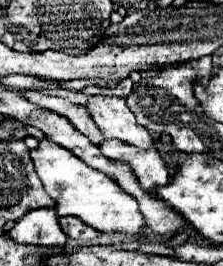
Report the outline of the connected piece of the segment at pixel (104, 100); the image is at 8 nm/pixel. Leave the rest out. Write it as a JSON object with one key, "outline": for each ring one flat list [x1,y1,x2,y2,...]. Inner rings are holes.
{"outline":[[93,96,87,110,105,138,115,138,143,150,159,148,153,134,137,124,133,112,125,104,125,98]]}

